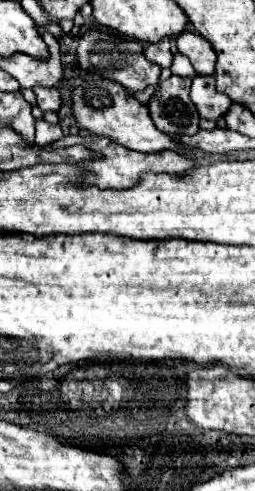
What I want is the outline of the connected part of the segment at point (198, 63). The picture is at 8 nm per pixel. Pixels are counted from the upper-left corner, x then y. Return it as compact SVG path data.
M185 31L177 39L177 49L191 61L197 75L215 75L215 49L207 39L193 31Z

